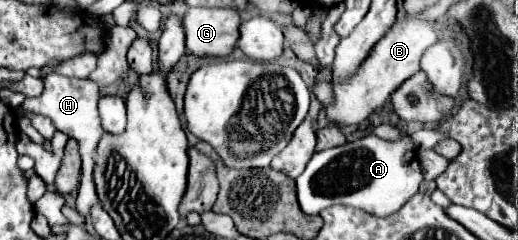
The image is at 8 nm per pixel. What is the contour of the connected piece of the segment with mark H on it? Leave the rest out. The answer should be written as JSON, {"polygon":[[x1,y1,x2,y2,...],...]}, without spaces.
{"polygon":[[48,73,44,79,44,93,34,99,26,99,20,109,50,117,52,123,56,125,58,131,66,133,68,137,76,139,80,143,80,155,82,155,82,181,78,187,78,197,76,197,76,209,80,215,90,217,92,207,98,203,96,195,96,185,94,185,94,165,96,165,96,147,100,139,104,137,104,129,100,123,100,113,98,113,98,89,90,79,74,79,74,77,64,77,58,73]]}

